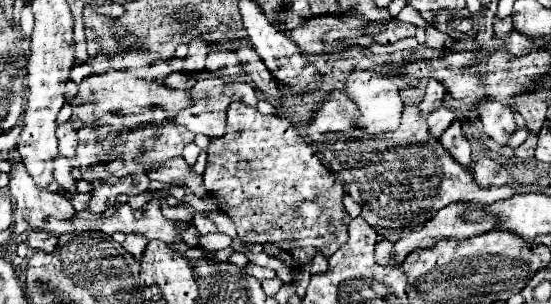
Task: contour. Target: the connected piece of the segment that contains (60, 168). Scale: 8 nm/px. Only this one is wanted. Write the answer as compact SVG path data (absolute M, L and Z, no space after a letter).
M59 155L53 165L55 165L55 181L57 181L57 185L59 185L65 193L75 195L75 193L77 193L77 183L75 183L73 177L71 177L69 159L65 159L65 157Z

